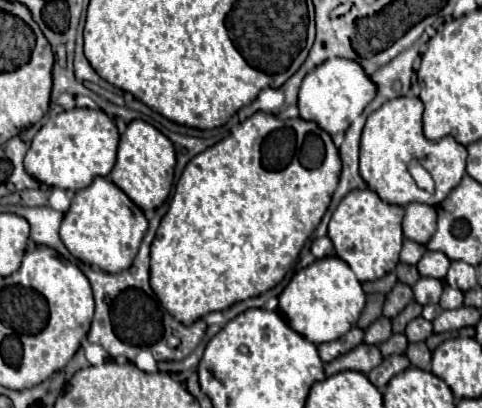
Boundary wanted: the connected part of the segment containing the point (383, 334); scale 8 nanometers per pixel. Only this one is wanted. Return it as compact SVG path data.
M387 317L377 319L369 329L365 329L365 343L367 345L379 345L391 337L391 321Z

